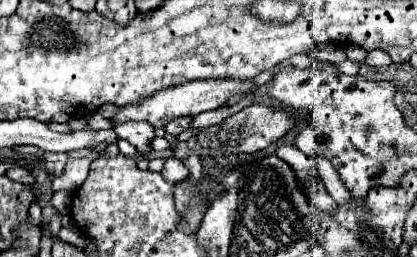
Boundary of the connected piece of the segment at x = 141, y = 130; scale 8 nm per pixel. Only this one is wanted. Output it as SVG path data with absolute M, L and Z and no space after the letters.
M130 121L130 123L122 123L116 125L114 131L118 133L118 137L130 141L138 153L148 153L150 151L150 143L154 139L154 127L146 121Z

